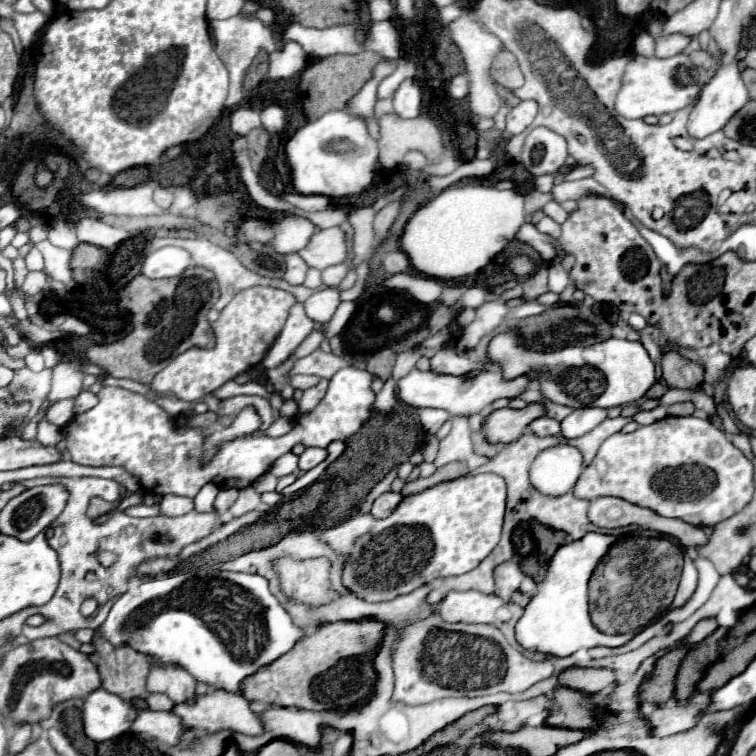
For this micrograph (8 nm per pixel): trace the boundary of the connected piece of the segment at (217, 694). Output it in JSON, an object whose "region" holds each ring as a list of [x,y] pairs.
{"region":[[[209,690],[203,696],[193,696],[191,702],[181,702],[173,706],[173,712],[181,718],[185,728],[193,730],[205,730],[205,732],[217,732],[217,730],[233,730],[243,732],[249,736],[261,734],[263,724],[255,712],[249,710],[249,702],[239,696],[239,692],[225,692],[225,690]]]}

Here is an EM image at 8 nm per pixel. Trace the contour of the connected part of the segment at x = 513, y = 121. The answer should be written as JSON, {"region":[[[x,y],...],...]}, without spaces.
{"region":[[[525,100],[525,102],[519,102],[515,108],[509,110],[507,114],[507,132],[513,136],[513,134],[521,134],[535,118],[535,112],[537,112],[537,104],[533,100]]]}

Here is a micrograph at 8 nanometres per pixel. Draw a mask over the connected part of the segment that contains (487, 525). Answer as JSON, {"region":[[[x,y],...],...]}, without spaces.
{"region":[[[477,474],[477,476],[463,476],[463,478],[457,478],[457,480],[449,480],[449,482],[443,482],[443,484],[437,484],[433,488],[427,488],[419,494],[413,494],[413,496],[407,496],[403,498],[403,502],[395,508],[395,512],[385,518],[385,520],[377,520],[371,528],[371,532],[367,532],[365,536],[361,536],[357,542],[355,542],[355,548],[351,550],[349,558],[347,558],[347,570],[345,570],[345,576],[343,576],[343,584],[355,592],[357,596],[369,600],[369,602],[381,602],[381,600],[393,600],[401,594],[409,594],[413,590],[417,590],[419,586],[423,584],[429,584],[431,580],[435,578],[445,578],[445,576],[457,576],[457,574],[463,574],[463,572],[469,572],[471,568],[475,568],[499,542],[499,536],[501,536],[501,526],[503,526],[503,514],[505,514],[505,480],[501,476],[495,476],[495,474]]]}

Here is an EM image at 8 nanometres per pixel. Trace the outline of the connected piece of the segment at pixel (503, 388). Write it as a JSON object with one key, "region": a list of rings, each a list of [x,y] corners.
{"region":[[[411,370],[407,376],[397,380],[397,390],[399,390],[399,398],[403,398],[403,402],[407,402],[409,406],[415,408],[443,408],[453,416],[475,416],[481,414],[481,410],[495,402],[497,398],[515,398],[521,394],[521,390],[529,384],[527,376],[519,376],[519,380],[503,380],[503,376],[499,376],[499,372],[489,370],[483,372],[475,378],[455,378],[455,376],[439,376],[433,372],[421,372],[421,370]]]}

